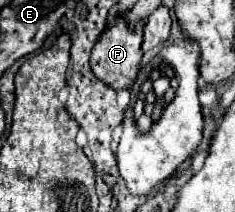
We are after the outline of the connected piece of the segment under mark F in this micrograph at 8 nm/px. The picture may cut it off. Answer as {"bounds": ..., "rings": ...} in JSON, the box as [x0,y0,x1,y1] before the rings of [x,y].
{"bounds":[90,19,142,91],"rings":[[[112,19],[108,29],[100,35],[98,43],[92,49],[90,55],[90,67],[96,75],[96,79],[104,81],[110,89],[114,91],[122,91],[122,89],[130,89],[136,81],[138,69],[140,69],[140,61],[142,61],[142,21],[136,23],[136,27],[130,31],[126,19]]]}

